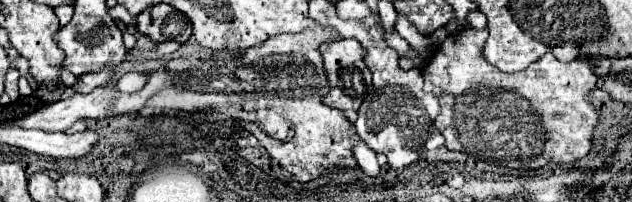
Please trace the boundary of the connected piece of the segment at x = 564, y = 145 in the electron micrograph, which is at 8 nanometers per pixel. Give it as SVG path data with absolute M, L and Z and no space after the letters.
M465 28L449 36L435 48L429 64L425 64L421 70L425 78L423 90L439 98L441 112L435 118L435 128L445 136L447 148L473 154L477 160L493 162L513 170L539 170L549 162L575 164L577 160L585 158L593 146L595 128L599 124L599 112L589 102L589 92L599 80L599 76L593 74L593 66L583 58L559 62L553 54L545 54L527 70L515 74L495 74L495 68L489 66L489 62L485 62L481 56L488 35L486 29Z

